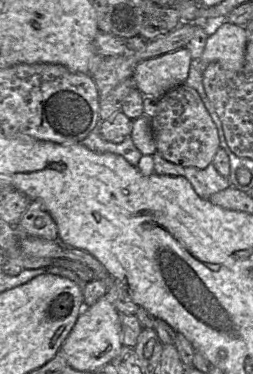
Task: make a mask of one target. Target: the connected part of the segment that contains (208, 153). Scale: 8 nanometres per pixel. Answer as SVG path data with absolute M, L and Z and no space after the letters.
M184 83L159 99L158 113L151 119L151 127L157 152L173 164L204 169L220 148L218 130L199 93Z

